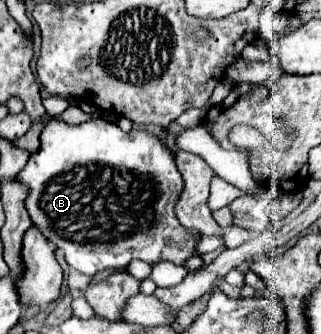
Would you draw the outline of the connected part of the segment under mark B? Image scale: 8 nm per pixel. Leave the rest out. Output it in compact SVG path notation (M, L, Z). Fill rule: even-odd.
M92 118L88 122L82 122L78 126L70 126L62 120L50 120L40 136L42 140L42 148L38 150L38 154L30 156L28 164L24 166L24 170L16 176L16 182L28 186L28 196L26 196L26 208L28 208L28 214L34 222L34 226L40 228L40 232L50 240L54 242L60 250L64 250L64 256L66 256L66 262L70 268L86 274L86 276L94 276L96 272L104 270L104 268L124 268L128 266L130 260L138 258L138 260L144 260L148 264L156 264L160 260L170 260L178 266L184 264L184 260L188 260L190 256L194 256L194 246L200 238L200 234L196 230L186 230L182 228L182 224L178 224L178 218L174 216L174 204L178 202L178 196L182 192L182 176L174 164L174 154L164 146L162 140L158 140L156 136L144 132L144 130L136 130L132 128L130 132L122 132L116 124L112 122L106 122L102 118Z

